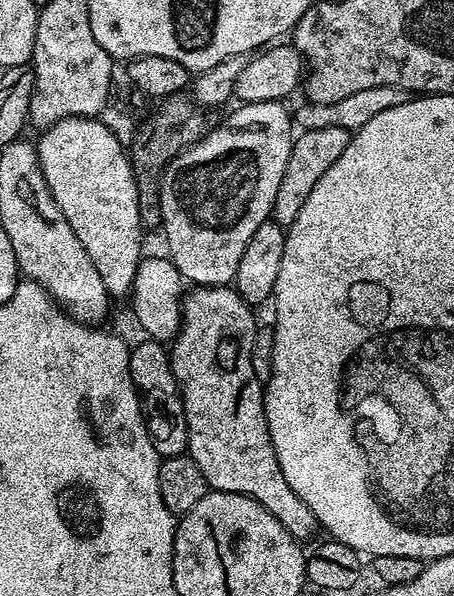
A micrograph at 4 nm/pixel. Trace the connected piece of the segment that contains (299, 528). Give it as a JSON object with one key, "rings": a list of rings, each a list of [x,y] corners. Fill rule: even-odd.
{"rings":[[[195,285],[184,294],[181,302],[183,315],[179,318],[179,331],[169,343],[169,358],[179,383],[179,392],[183,394],[183,412],[189,429],[187,451],[191,459],[197,461],[201,473],[205,473],[205,481],[210,490],[241,493],[255,499],[265,509],[269,509],[269,513],[273,513],[281,525],[285,525],[294,539],[307,541],[314,531],[320,530],[320,525],[313,509],[309,509],[309,505],[305,505],[305,501],[301,501],[297,493],[289,489],[289,481],[285,481],[281,473],[281,465],[269,437],[269,425],[263,408],[265,387],[257,381],[257,363],[251,360],[251,338],[255,335],[252,308],[230,286]]]}

